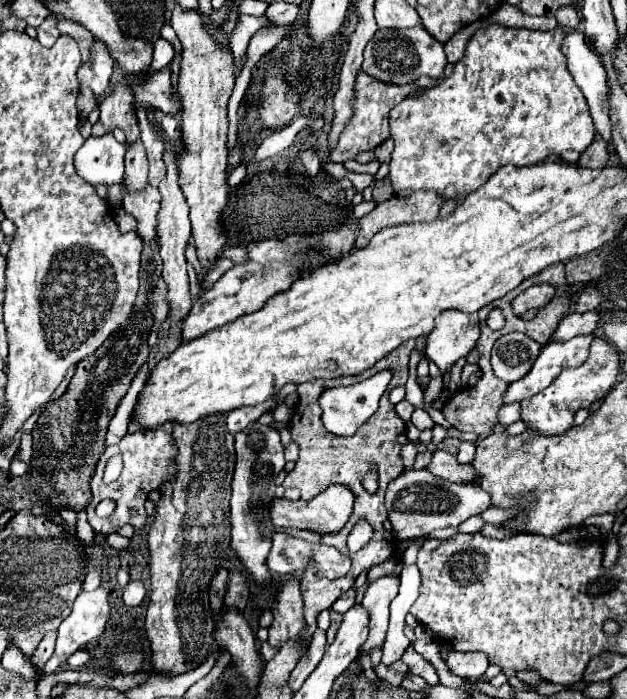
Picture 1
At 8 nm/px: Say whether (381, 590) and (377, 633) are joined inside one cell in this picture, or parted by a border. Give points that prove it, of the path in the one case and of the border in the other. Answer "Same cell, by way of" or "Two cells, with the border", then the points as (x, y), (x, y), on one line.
Same cell, by way of (380, 612)

